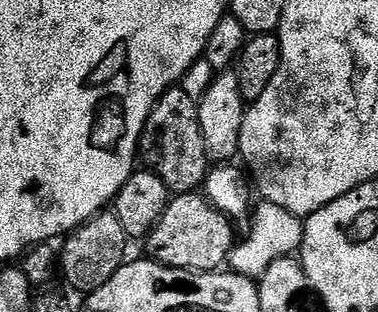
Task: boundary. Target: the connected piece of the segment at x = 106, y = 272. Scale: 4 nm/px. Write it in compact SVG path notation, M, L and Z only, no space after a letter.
M110 208L88 219L84 225L73 230L71 234L65 235L62 244L63 246L60 246L60 274L63 274L67 284L72 289L79 290L82 296L88 296L104 288L104 284L108 284L108 280L116 276L116 272L128 258L126 255L128 239L124 232L124 224L120 224L120 220Z

